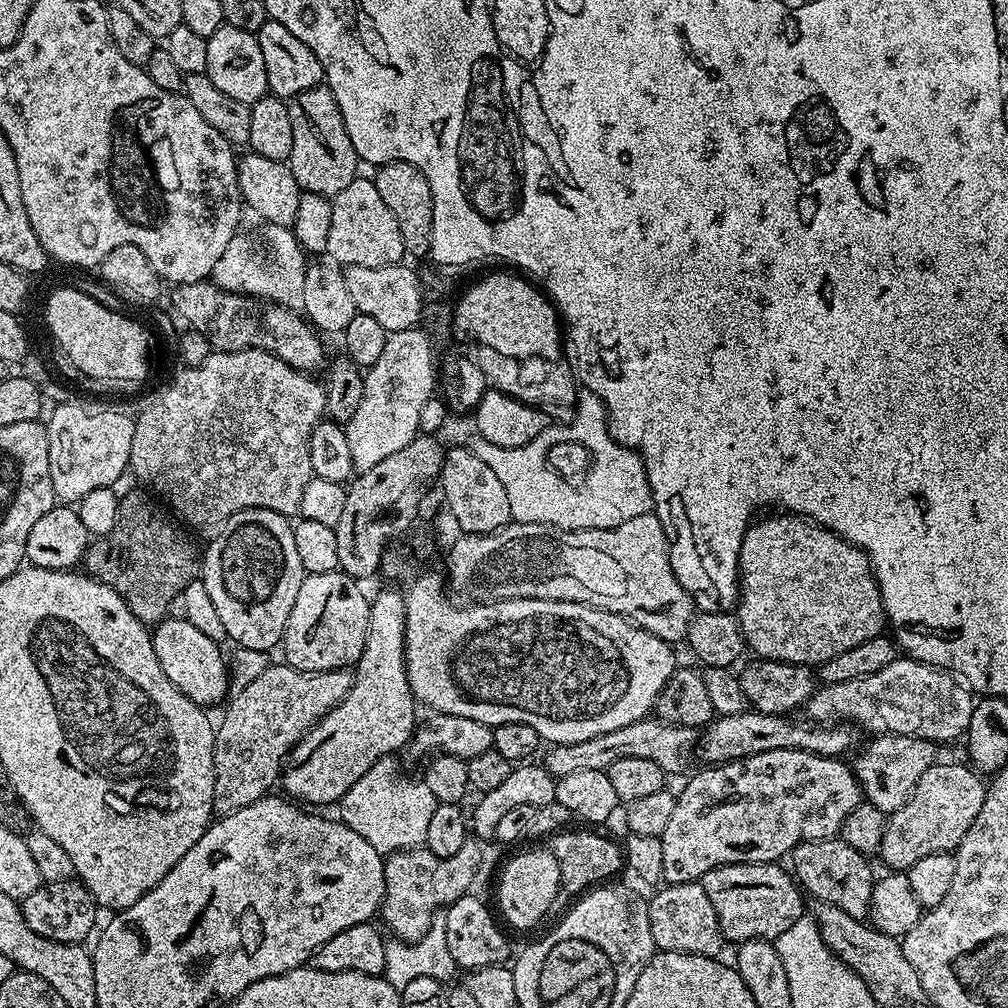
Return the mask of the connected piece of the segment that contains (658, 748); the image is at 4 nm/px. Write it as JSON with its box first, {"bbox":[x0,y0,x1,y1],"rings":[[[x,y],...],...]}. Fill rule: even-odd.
{"bbox":[543,718,698,777],"rings":[[[645,718],[622,730],[610,730],[610,734],[598,734],[598,738],[588,738],[586,742],[557,744],[543,753],[544,769],[551,776],[561,777],[574,774],[574,770],[606,770],[618,758],[650,758],[666,774],[680,772],[688,764],[688,756],[697,747],[698,732],[695,728],[683,728],[677,724],[666,724],[659,718]]]}

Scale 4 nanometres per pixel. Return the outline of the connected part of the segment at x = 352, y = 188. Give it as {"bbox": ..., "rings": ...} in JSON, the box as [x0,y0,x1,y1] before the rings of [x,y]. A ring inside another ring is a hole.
{"bbox":[326,179,405,266],"rings":[[[354,179],[346,190],[331,197],[330,234],[326,238],[327,255],[340,266],[390,266],[405,259],[402,230],[390,214],[375,180]]]}

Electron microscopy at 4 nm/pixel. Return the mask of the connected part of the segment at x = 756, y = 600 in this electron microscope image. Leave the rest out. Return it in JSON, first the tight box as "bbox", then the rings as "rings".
{"bbox":[734,514,886,666],"rings":[[[783,514],[784,516],[772,516],[769,520],[757,519],[748,525],[744,537],[740,543],[740,566],[738,569],[738,589],[740,588],[740,601],[736,604],[734,615],[740,628],[744,632],[744,643],[749,649],[756,651],[755,655],[762,660],[777,660],[787,664],[807,664],[819,666],[826,663],[830,658],[838,658],[846,650],[853,646],[862,646],[862,642],[872,640],[881,635],[886,628],[886,617],[884,615],[884,603],[880,587],[876,581],[876,575],[872,572],[872,564],[868,556],[860,548],[854,547],[842,537],[836,535],[830,528],[821,526],[811,519],[800,514]]]}

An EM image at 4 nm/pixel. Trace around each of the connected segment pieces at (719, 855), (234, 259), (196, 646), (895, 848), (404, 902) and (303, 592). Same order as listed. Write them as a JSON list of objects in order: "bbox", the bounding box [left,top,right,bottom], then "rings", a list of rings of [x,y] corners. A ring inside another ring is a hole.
[{"bbox":[660,748,862,884],"rings":[[[779,748],[778,750],[766,750],[762,754],[747,756],[741,760],[731,760],[729,764],[718,764],[715,766],[701,767],[701,772],[697,776],[692,776],[688,780],[688,785],[676,796],[674,814],[670,817],[670,822],[666,830],[660,836],[662,842],[662,870],[664,880],[668,884],[690,884],[703,881],[707,872],[714,870],[718,866],[727,864],[771,864],[783,861],[802,842],[807,840],[830,840],[839,833],[840,828],[846,822],[846,814],[854,810],[862,802],[860,781],[856,779],[855,773],[847,763],[843,764],[843,759],[835,756],[815,756],[812,752],[803,752],[801,748]]]},{"bbox":[210,224,306,302],"rings":[[[269,224],[266,231],[268,240],[272,243],[272,261],[269,264],[244,234],[238,234],[230,242],[230,246],[226,246],[222,258],[218,258],[210,277],[211,283],[227,292],[237,292],[243,296],[254,296],[273,302],[288,302],[291,296],[293,299],[304,281],[306,253],[296,241],[296,235],[291,228]]]},{"bbox":[152,618,229,706],"rings":[[[165,618],[155,625],[152,632],[154,654],[162,666],[162,674],[182,690],[186,698],[201,706],[216,704],[229,695],[229,665],[226,656],[220,653],[221,645],[215,640],[206,638],[188,620]],[[224,696],[224,697],[223,697]]]},{"bbox":[878,762,986,870],"rings":[[[943,762],[932,764],[930,770],[926,770],[926,774],[918,778],[918,786],[914,786],[912,797],[908,799],[906,806],[902,806],[887,817],[888,825],[882,834],[882,846],[878,856],[889,864],[887,866],[889,869],[907,870],[910,866],[914,866],[914,862],[926,858],[926,854],[952,852],[962,842],[962,838],[966,838],[966,830],[974,826],[974,818],[978,818],[978,810],[982,810],[986,784],[985,781],[980,781],[983,780],[981,773],[967,763],[964,764],[943,764]]]},{"bbox":[378,838,485,942],"rings":[[[469,838],[462,850],[458,850],[458,854],[451,858],[438,858],[423,846],[406,848],[389,855],[384,862],[384,902],[378,913],[379,919],[384,919],[383,927],[388,927],[392,931],[391,935],[398,940],[415,942],[423,938],[441,910],[447,909],[448,905],[458,898],[469,895],[471,888],[468,887],[475,882],[476,875],[484,864],[483,847],[485,848],[485,845],[479,839]]]},{"bbox":[283,570,370,672],"rings":[[[339,570],[305,575],[286,622],[283,659],[303,672],[338,672],[360,661],[370,626],[370,600],[359,583]]]}]

